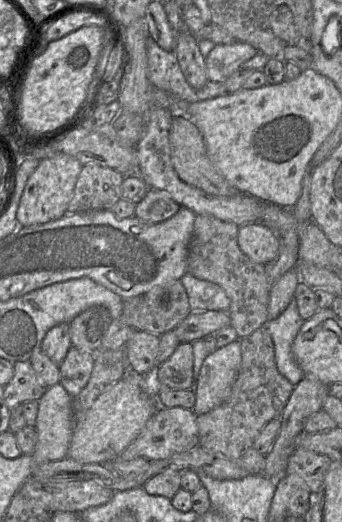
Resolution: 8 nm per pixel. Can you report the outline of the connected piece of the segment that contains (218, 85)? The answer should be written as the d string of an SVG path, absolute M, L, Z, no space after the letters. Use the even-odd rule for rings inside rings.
M152 37L146 41L147 78L150 83L187 102L198 102L228 94L223 82L207 81L200 88L191 87L174 52L162 49Z

